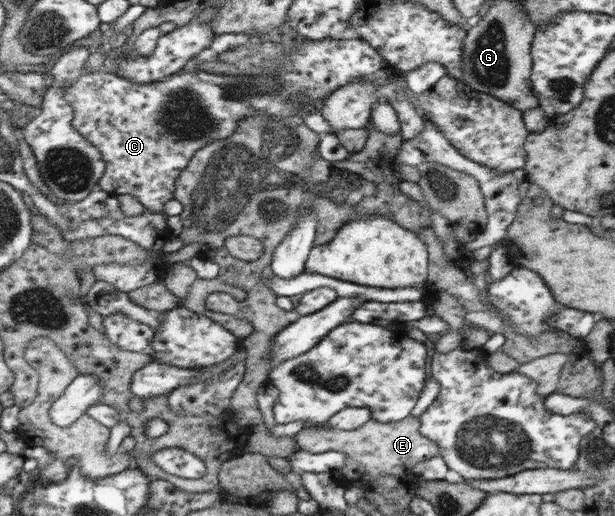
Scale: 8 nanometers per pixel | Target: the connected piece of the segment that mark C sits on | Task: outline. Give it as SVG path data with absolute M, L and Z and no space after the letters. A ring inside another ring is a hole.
M363 38L357 39L305 39L302 43L298 45L296 49L288 49L295 50L289 53L291 61L287 64L286 69L280 72L279 76L276 79L272 77L268 77L263 75L258 78L246 77L233 77L233 75L214 75L207 74L201 71L196 72L187 72L182 73L179 72L177 74L171 75L169 78L159 82L151 82L149 84L136 84L135 82L130 82L113 72L111 72L108 68L100 69L98 72L88 73L87 76L82 76L82 78L74 83L71 87L68 87L64 91L64 98L70 102L72 107L74 108L74 128L77 129L82 136L86 137L88 141L95 144L95 147L99 148L99 151L102 152L103 161L106 164L106 172L99 180L100 188L104 192L107 192L109 195L124 195L130 194L133 197L137 197L139 202L143 205L144 209L149 209L151 212L164 212L165 205L170 203L171 200L174 200L174 192L175 192L175 182L183 168L189 164L191 158L195 154L197 154L198 150L201 147L215 141L215 140L223 140L228 138L231 134L234 134L234 131L237 129L238 122L244 120L244 118L253 118L254 116L271 116L272 118L277 118L278 120L285 118L286 116L295 116L294 113L301 105L304 103L309 103L309 101L313 101L315 99L321 100L325 98L326 94L331 94L337 88L348 84L351 80L355 78L362 78L362 80L368 80L368 82L372 82L372 84L376 84L376 86L384 86L384 84L388 84L388 78L390 78L390 74L392 74L391 70L389 70L389 64L381 57L367 41ZM301 93L304 93L307 98L303 98L303 100L299 100Z

